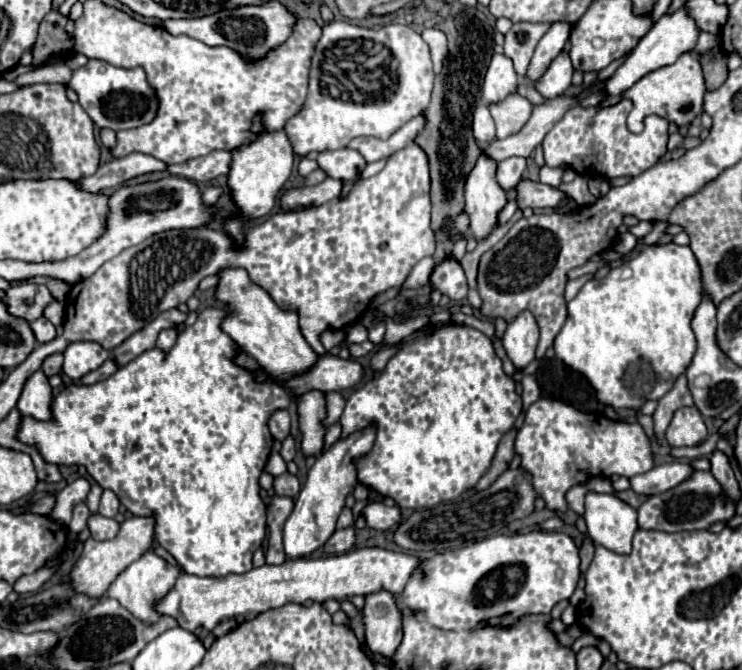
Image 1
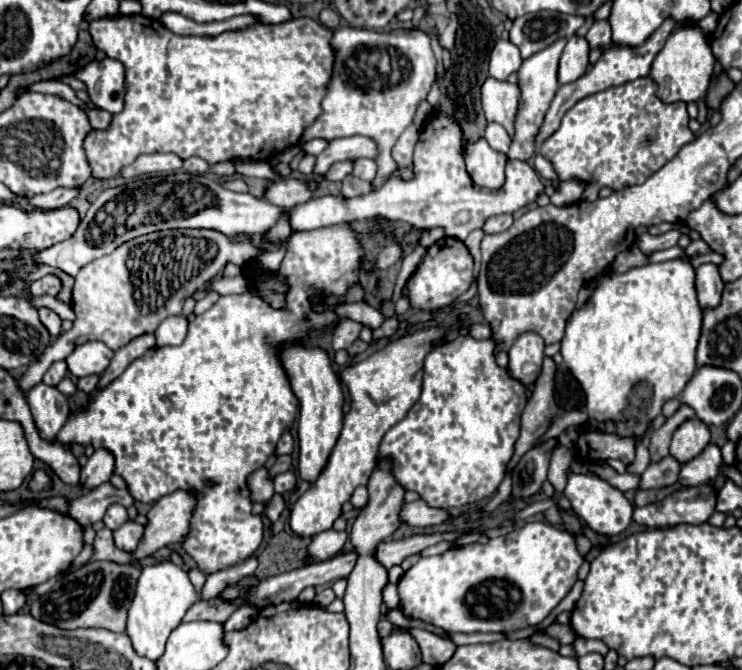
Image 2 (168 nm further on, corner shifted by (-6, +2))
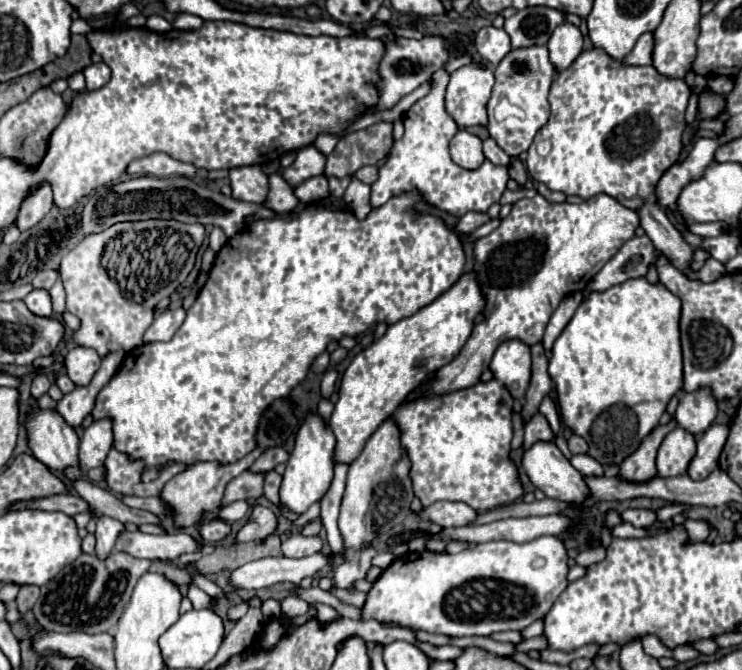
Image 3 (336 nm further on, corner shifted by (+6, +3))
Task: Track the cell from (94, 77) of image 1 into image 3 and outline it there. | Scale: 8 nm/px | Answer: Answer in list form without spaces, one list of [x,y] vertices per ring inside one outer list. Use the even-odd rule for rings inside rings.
[[[94,63],[94,65],[84,69],[84,77],[86,77],[88,91],[100,89],[110,81],[110,67],[106,63]]]

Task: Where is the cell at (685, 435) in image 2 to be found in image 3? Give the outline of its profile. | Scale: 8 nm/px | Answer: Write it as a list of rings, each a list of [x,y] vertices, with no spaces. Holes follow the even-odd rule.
[[[676,427],[672,429],[660,449],[658,449],[658,457],[656,457],[656,469],[660,477],[676,477],[676,475],[684,475],[688,471],[688,465],[692,461],[692,457],[696,455],[696,441],[694,437]]]

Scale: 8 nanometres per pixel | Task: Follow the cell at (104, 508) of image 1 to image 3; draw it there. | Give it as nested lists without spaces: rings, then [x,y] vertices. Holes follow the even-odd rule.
[[[100,517],[96,523],[98,523],[96,533],[94,533],[96,535],[96,557],[104,561],[114,551],[114,543],[116,543],[118,535],[122,531],[126,531],[126,527],[124,527],[124,523],[120,523],[112,517]]]

